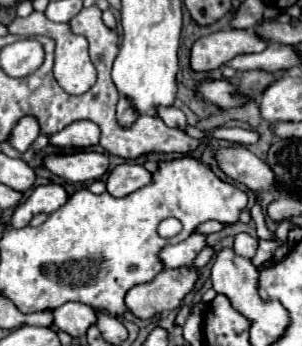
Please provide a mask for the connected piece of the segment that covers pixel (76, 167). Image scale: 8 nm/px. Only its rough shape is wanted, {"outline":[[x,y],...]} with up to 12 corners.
{"outline":[[95,151],[49,155],[45,167],[71,183],[101,179],[109,159]]}

